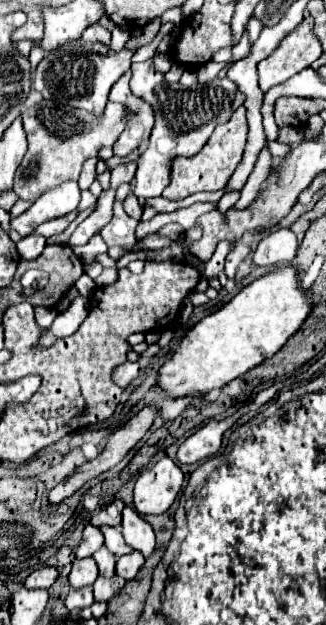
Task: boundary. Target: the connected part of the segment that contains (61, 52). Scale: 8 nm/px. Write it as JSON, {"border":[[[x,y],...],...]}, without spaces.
{"border":[[[60,46],[48,52],[34,72],[34,88],[50,100],[70,104],[74,108],[84,108],[94,114],[102,114],[108,102],[108,92],[112,84],[130,70],[130,58],[136,48],[122,48],[120,52],[112,52],[106,56],[84,50],[82,46]]]}

